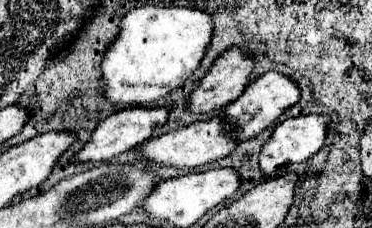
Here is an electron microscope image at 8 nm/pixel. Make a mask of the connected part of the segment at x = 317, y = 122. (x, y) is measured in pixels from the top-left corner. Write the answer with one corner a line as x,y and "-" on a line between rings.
305,114
305,116
297,116
297,118
289,118
285,122
281,122
273,130
271,138
261,146
261,152
259,152
261,172
267,176
273,176
275,170
281,166
289,166
295,162
309,160
323,146
327,122
329,122
329,116
321,116
321,114

